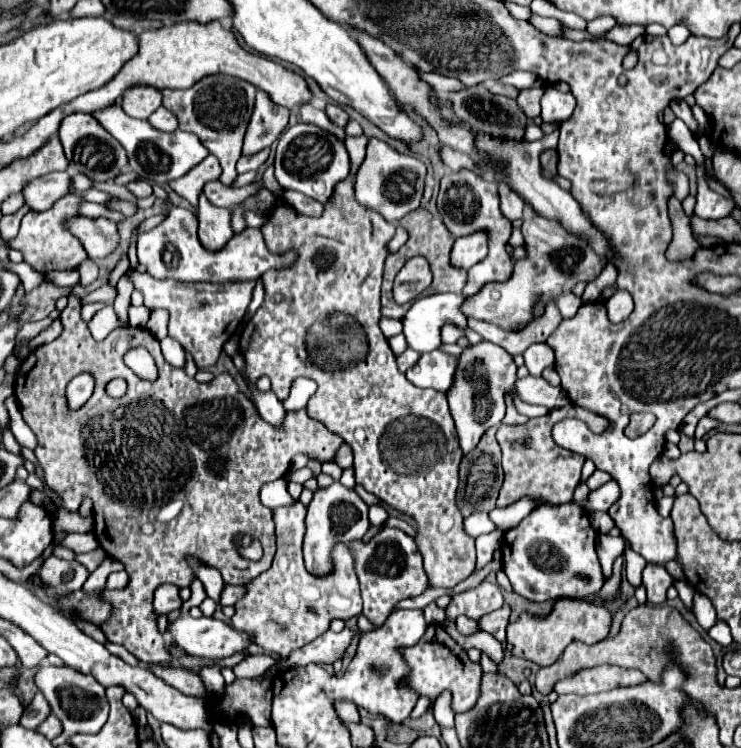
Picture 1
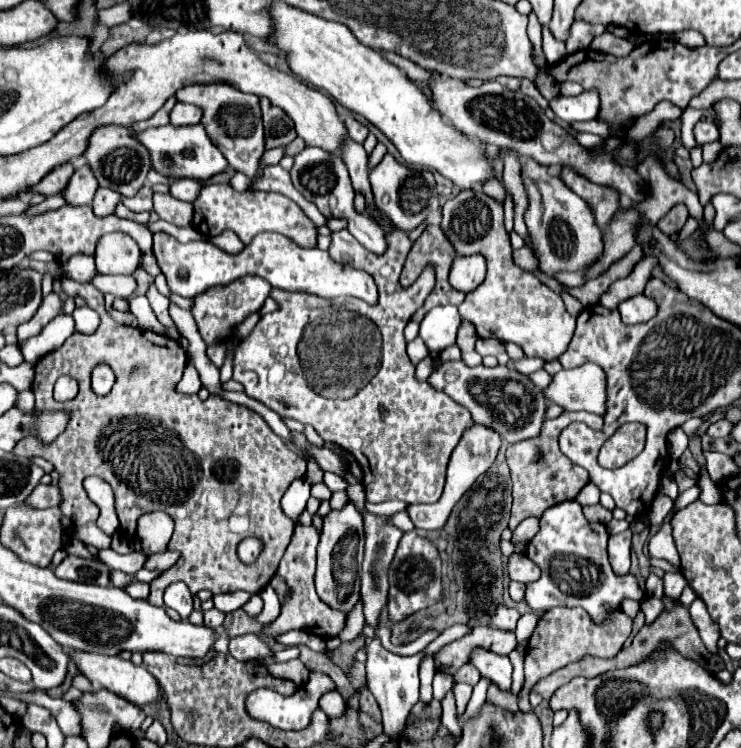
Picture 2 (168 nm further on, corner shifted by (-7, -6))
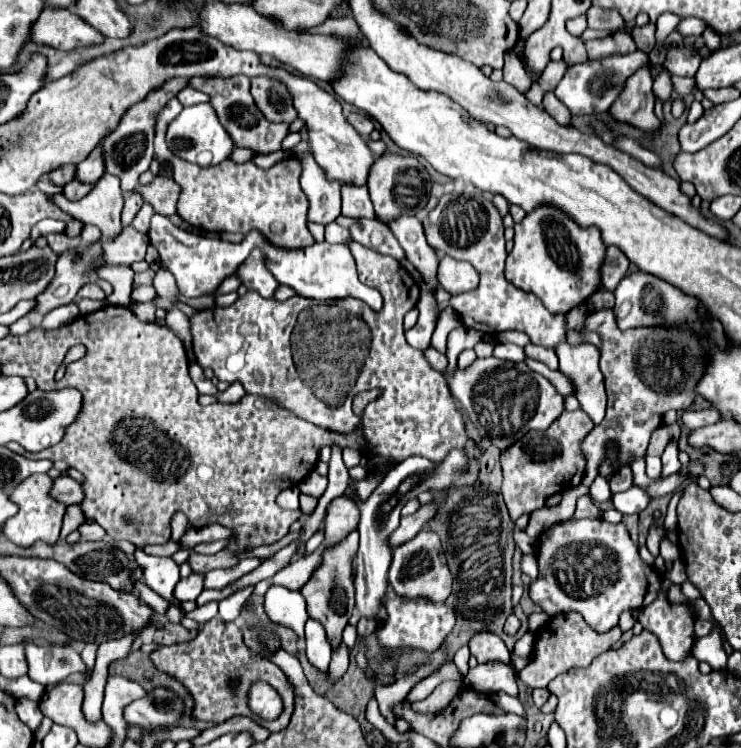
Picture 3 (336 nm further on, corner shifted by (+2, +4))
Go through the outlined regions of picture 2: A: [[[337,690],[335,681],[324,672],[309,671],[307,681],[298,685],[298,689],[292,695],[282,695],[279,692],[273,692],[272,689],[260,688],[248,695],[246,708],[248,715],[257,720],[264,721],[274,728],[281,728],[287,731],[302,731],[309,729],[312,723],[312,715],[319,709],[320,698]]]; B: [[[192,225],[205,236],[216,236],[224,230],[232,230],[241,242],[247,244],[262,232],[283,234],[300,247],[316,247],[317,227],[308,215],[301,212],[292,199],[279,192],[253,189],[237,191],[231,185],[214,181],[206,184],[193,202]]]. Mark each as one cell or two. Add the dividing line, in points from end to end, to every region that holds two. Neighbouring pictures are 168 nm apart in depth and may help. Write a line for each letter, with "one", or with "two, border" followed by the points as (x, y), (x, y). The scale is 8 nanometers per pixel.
A: one
B: one

